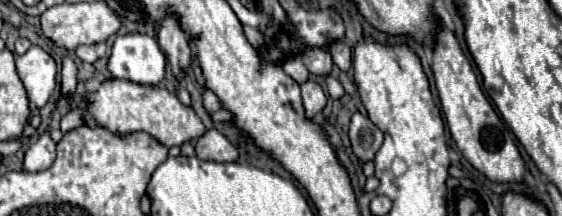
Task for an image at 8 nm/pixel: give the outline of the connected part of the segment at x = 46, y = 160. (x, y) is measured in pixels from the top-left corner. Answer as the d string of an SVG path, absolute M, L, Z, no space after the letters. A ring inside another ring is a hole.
M43 133L25 153L25 169L27 171L45 171L55 161L55 143L49 133Z

